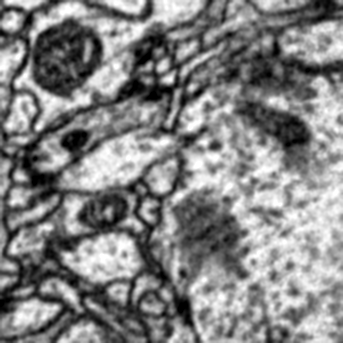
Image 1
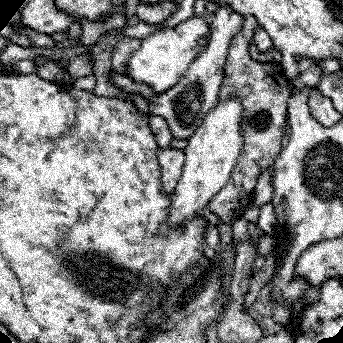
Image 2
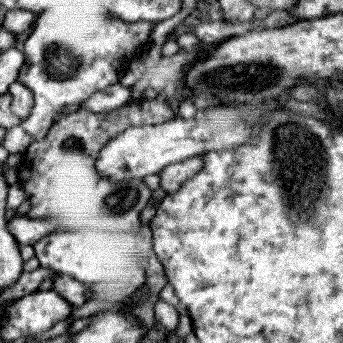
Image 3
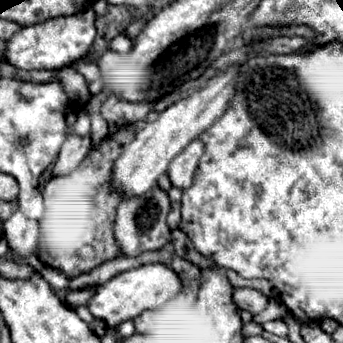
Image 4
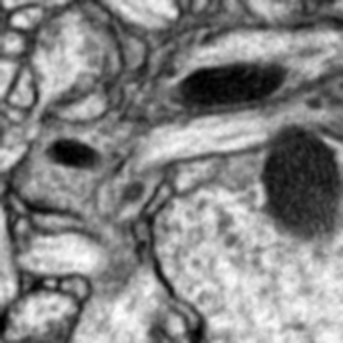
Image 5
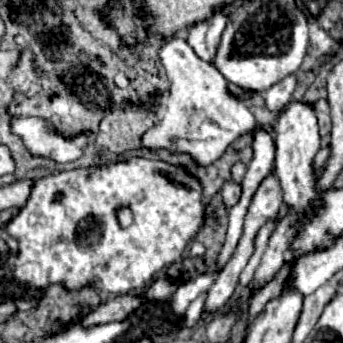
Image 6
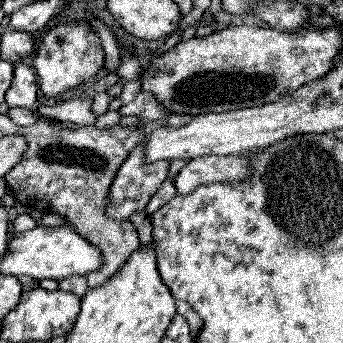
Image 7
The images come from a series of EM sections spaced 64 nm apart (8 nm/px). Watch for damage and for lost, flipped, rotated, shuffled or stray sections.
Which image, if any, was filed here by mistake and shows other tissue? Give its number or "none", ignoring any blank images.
6

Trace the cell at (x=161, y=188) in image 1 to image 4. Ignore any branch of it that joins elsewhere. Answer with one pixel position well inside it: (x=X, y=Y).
(x=183, y=171)

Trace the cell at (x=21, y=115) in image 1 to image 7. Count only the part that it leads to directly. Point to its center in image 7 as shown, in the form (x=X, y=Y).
(x=22, y=93)

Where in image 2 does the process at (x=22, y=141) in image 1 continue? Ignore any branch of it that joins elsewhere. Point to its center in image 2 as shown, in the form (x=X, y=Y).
(x=313, y=75)

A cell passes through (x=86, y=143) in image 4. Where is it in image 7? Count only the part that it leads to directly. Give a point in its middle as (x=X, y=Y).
(x=79, y=112)

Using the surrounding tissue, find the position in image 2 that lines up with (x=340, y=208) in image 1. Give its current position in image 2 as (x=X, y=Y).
(x=29, y=268)

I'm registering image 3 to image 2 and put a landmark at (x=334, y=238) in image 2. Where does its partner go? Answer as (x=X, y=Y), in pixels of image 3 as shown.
(x=107, y=8)

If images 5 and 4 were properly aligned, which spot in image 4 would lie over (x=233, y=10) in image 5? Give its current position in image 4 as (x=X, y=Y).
(x=138, y=2)

